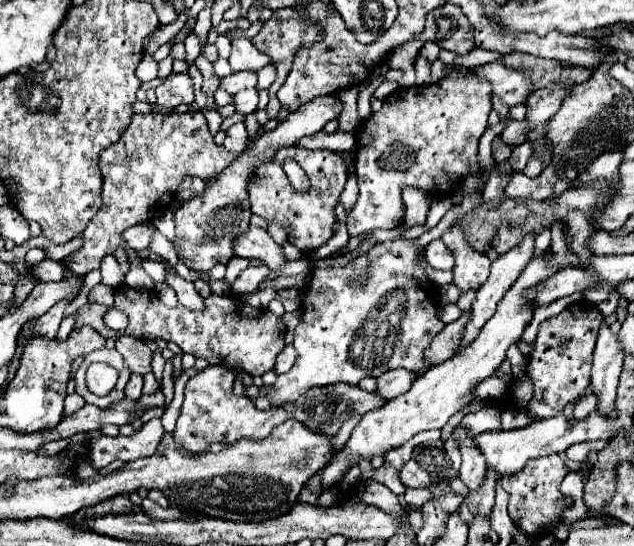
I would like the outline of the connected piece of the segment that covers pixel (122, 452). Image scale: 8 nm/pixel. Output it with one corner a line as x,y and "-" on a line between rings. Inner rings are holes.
153,418
131,436
91,438
87,442
87,460
95,470
101,470
115,460
133,462
139,458
153,456
157,450
157,444
161,442
163,432
165,430
161,426
161,419

